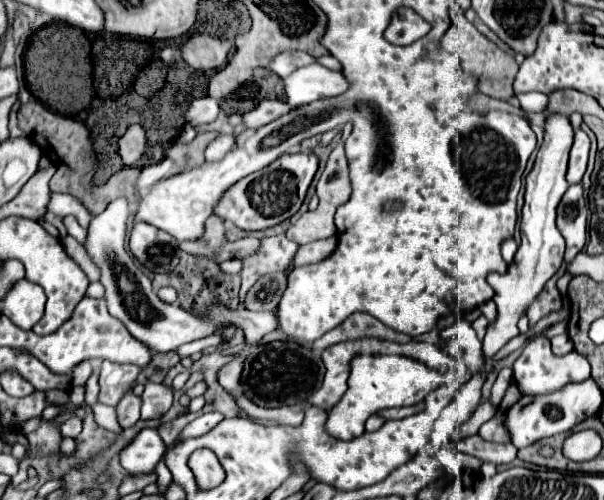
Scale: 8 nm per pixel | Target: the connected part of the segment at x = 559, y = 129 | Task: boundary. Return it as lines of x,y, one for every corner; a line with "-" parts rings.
548,114
544,122
544,142
538,150
534,166
526,176
526,194
524,194
524,208
522,208
522,242
518,252
504,274
490,274
488,282
494,288
494,302
498,316
494,322
488,324
484,336
484,348
496,352
508,344
510,338
518,336
518,320
528,312
532,302
544,290
546,282
556,274
564,258
564,238
556,226
556,206
560,204
568,182
566,182
566,168
568,156
574,142
574,128
564,114

